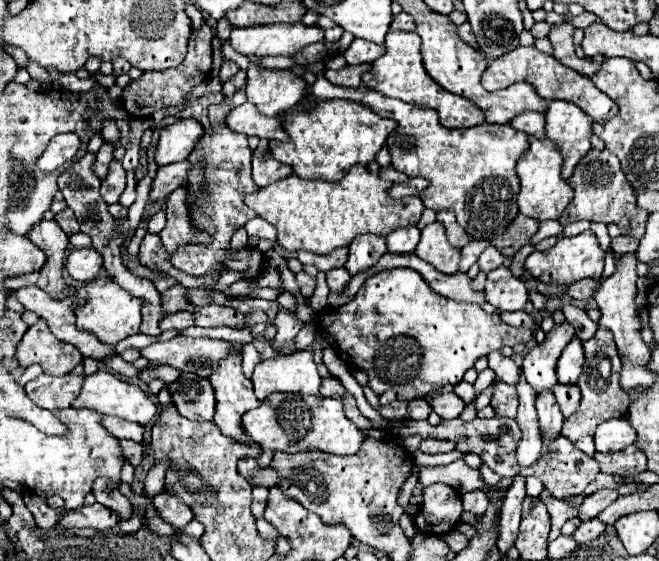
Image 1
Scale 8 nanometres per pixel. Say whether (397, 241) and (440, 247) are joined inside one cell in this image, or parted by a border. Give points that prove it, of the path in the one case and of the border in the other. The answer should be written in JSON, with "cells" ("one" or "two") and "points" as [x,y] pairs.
{"cells":"two","points":[[414,253],[414,250],[418,247],[420,241],[421,231]]}

